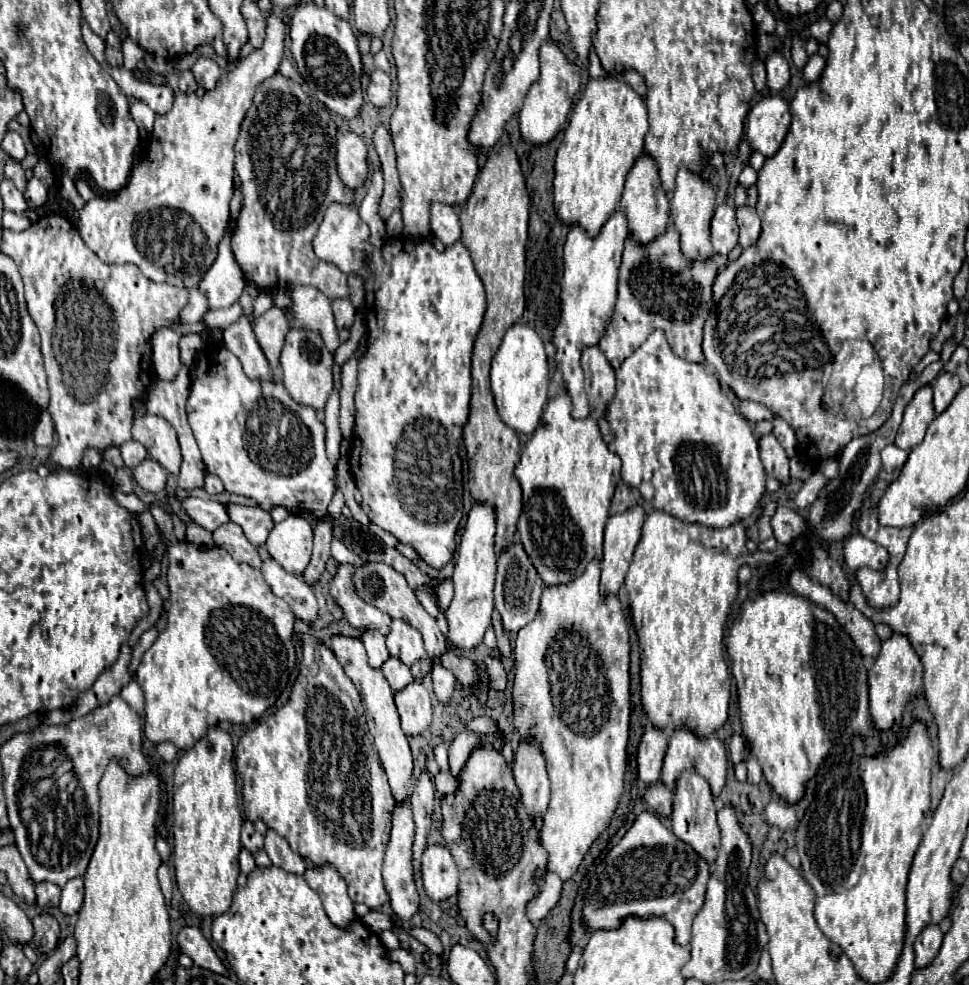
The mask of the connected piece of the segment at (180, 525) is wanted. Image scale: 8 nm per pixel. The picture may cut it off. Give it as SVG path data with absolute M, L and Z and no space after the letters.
M174 513L170 515L170 519L174 523L174 537L176 537L176 541L184 543L186 541L186 523L178 515L174 515Z

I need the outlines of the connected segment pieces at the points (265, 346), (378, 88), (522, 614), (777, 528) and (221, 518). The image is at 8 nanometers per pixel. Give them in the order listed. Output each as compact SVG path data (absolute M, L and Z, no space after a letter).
M274 305L254 321L256 339L258 339L264 355L272 363L272 367L278 367L278 357L280 357L288 331L290 331L290 325L286 321L284 311Z
M376 69L372 75L370 75L370 85L368 85L368 101L376 107L388 107L390 101L392 101L392 79Z
M514 543L510 551L504 551L498 557L498 571L496 571L496 585L494 585L494 601L496 609L502 615L502 623L506 631L516 633L520 627L524 627L528 621L536 617L536 611L540 607L540 595L542 595L542 579L538 577L534 565L530 563L528 555L524 553L520 543Z
M784 505L776 507L770 523L772 523L772 529L774 529L774 537L782 545L792 543L794 537L800 537L800 535L804 535L808 531L806 521L794 509L784 507Z
M188 497L184 501L184 513L194 519L200 527L214 531L222 523L230 521L228 511L224 503L212 501L212 499L198 499L198 497Z

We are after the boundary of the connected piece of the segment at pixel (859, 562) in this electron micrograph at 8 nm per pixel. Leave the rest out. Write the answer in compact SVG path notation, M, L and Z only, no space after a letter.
M850 535L844 541L844 557L846 557L846 565L852 571L856 571L858 567L872 567L876 571L882 571L890 559L884 547L876 545L864 535Z

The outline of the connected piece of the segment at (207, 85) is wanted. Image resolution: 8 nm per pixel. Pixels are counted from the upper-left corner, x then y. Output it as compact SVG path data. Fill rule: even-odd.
M200 57L200 59L194 63L192 73L194 73L198 85L202 85L204 89L214 89L214 87L216 87L216 81L218 81L218 77L220 77L222 71L220 71L220 67L216 65L214 59L210 59L210 57Z

